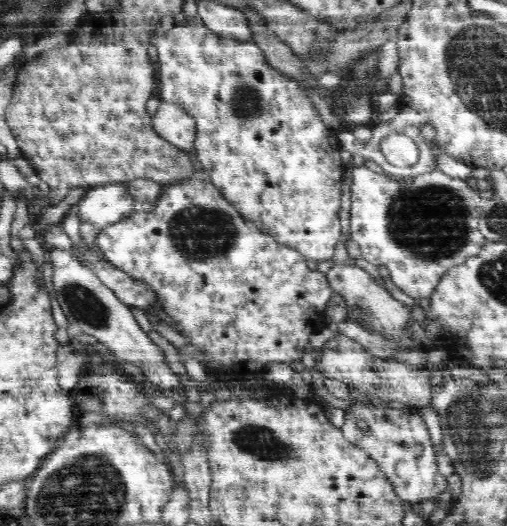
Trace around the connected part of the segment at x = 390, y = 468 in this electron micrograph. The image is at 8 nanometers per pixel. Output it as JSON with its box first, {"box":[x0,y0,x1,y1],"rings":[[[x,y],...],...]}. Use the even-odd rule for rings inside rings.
{"box":[344,401,448,504],"rings":[[[354,401],[344,417],[344,437],[377,462],[395,493],[408,504],[433,498],[448,488],[446,477],[439,473],[435,449],[419,409],[406,405],[402,410],[395,410]]]}

